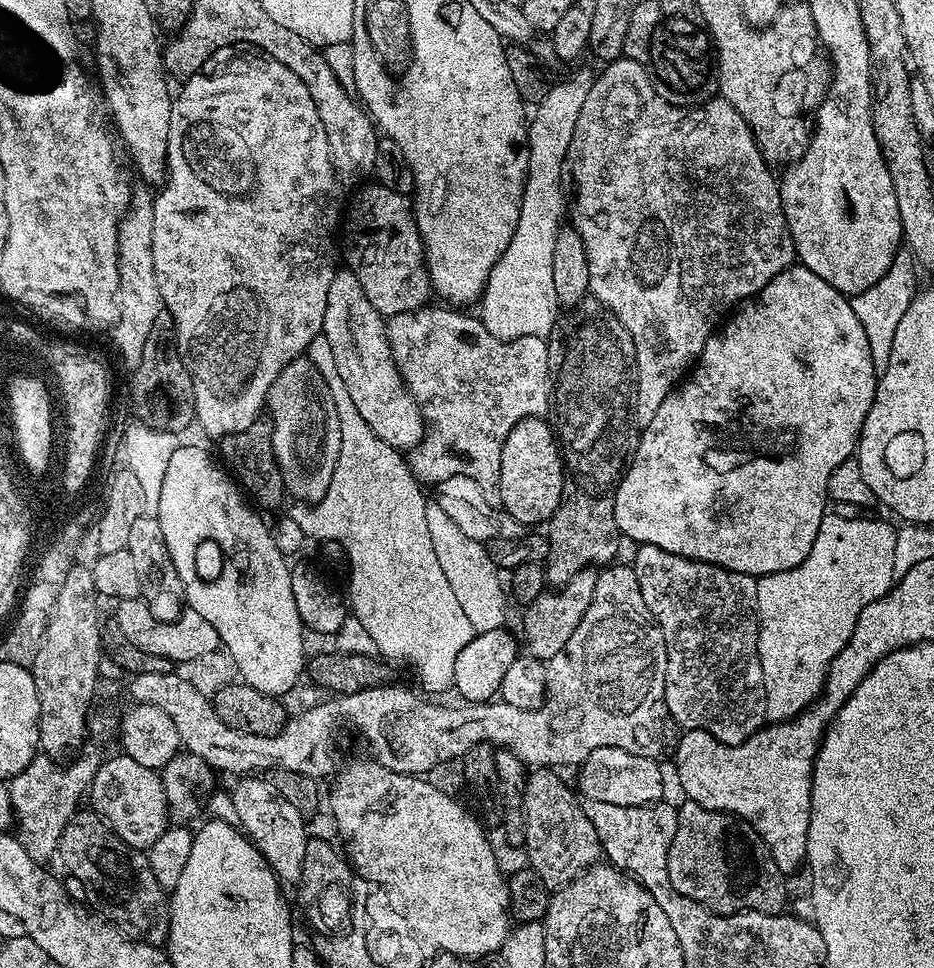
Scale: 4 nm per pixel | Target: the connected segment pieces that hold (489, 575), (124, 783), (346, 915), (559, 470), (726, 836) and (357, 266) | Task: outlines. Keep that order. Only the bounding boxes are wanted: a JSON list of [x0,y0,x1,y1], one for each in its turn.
[[426,500,508,635],[90,754,170,850],[300,839,354,932],[500,416,564,526],[668,799,788,916],[342,182,433,318]]

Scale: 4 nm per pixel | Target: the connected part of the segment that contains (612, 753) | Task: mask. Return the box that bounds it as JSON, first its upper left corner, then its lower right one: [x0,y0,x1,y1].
[578,746,665,808]

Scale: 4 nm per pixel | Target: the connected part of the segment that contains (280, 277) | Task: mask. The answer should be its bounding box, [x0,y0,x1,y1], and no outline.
[152,51,342,438]

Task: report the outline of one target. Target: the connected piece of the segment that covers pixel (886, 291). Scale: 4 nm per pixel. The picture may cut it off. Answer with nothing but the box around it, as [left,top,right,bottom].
[851,250,918,376]

